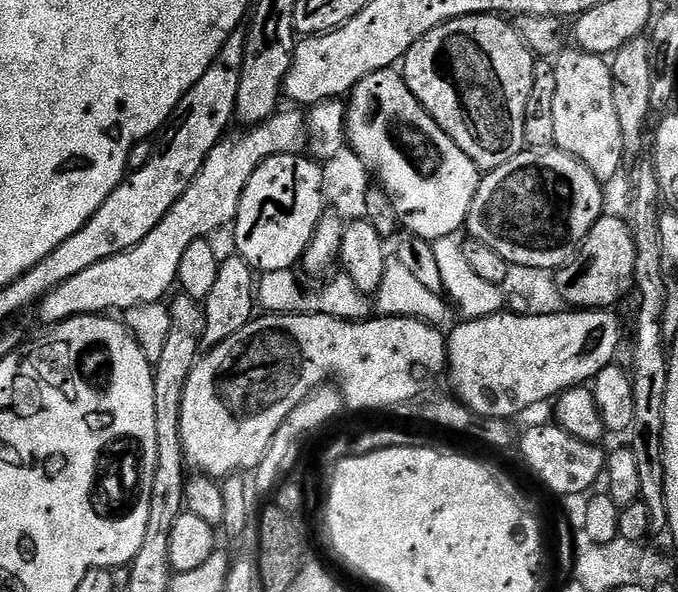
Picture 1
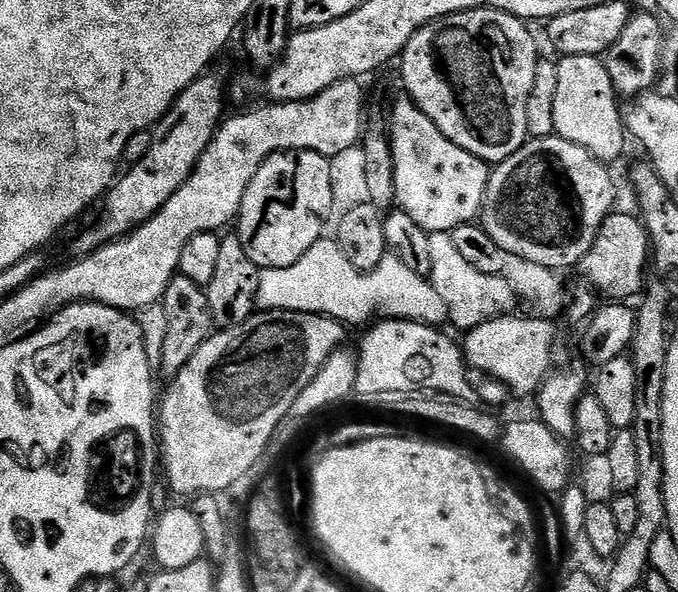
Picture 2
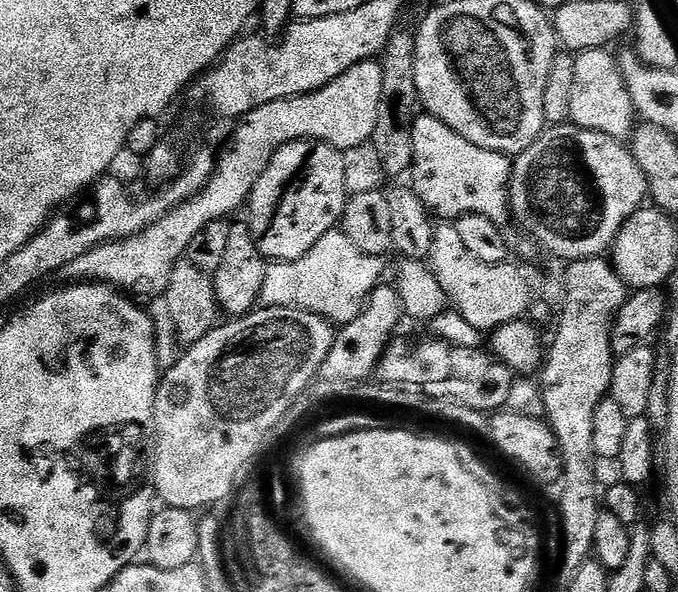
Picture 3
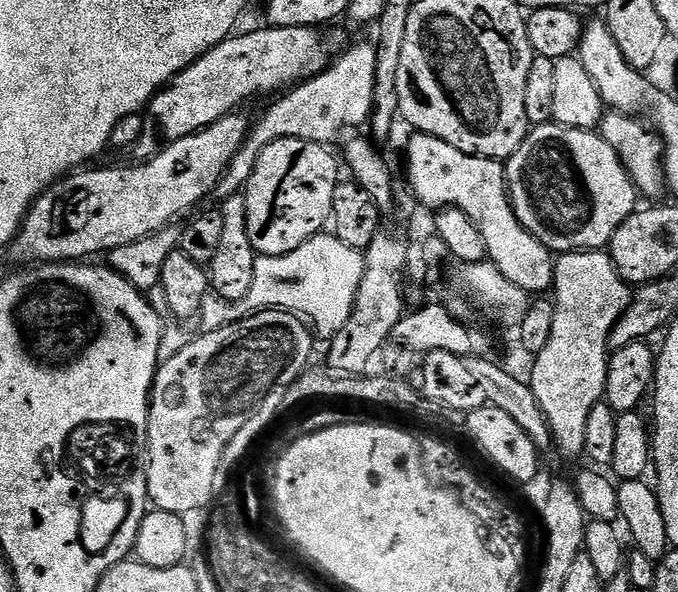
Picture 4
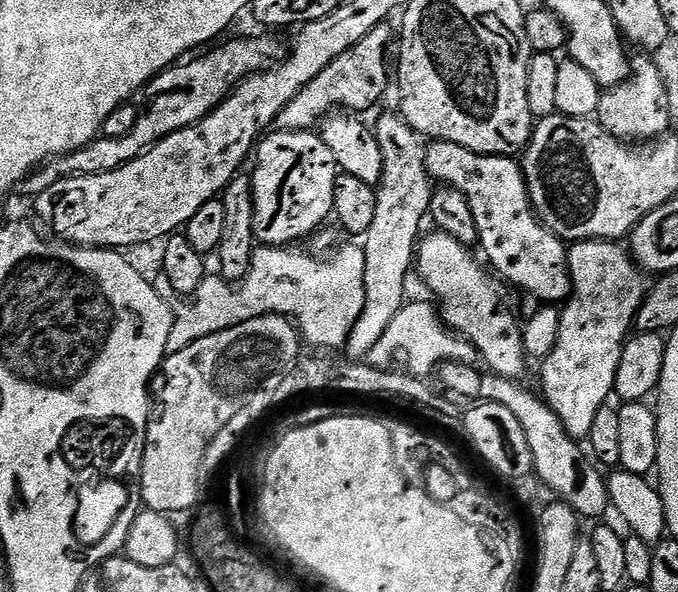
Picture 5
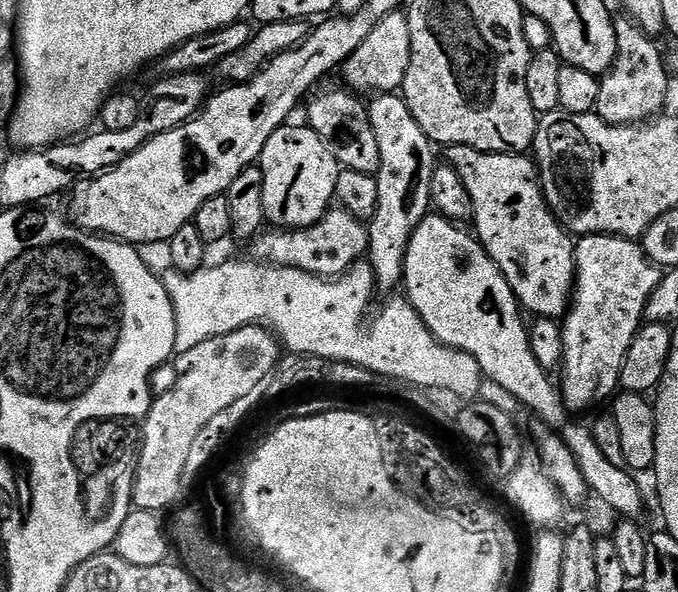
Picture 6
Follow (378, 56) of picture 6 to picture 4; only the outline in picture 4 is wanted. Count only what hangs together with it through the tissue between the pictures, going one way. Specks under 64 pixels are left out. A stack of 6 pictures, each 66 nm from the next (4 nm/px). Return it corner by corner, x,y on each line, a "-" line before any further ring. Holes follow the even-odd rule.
375,43
356,44
344,57
333,59
324,71
311,76
309,80
296,85
295,88
285,91
264,112
260,121
251,125
247,140
238,150
228,168
224,171
224,177
216,185
214,192
217,197
235,196
247,185
254,174
254,166
262,154
262,150
268,144
273,144
286,138
298,138
315,144
331,145
331,140
336,140
347,128
356,128
359,124
367,125
372,118
372,103
374,102
374,88
376,86
376,47

